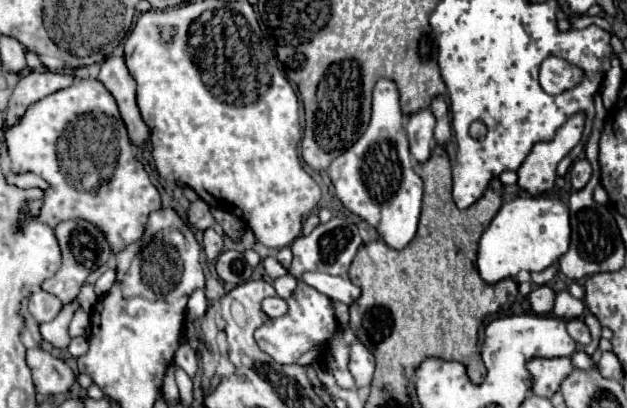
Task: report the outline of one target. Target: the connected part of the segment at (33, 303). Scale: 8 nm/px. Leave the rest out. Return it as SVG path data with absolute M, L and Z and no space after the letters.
M36 289L30 297L28 309L38 323L46 323L58 315L58 311L62 309L62 303L60 303L60 299L56 299L56 295L52 295L44 289Z

